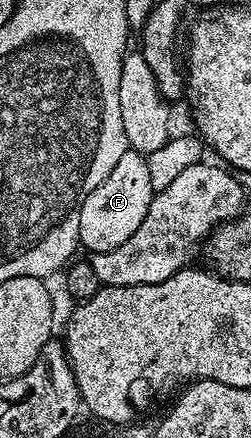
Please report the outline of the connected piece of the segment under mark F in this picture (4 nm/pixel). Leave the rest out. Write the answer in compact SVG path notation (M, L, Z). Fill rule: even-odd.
M128 148L112 172L82 201L79 245L89 253L99 254L124 244L144 222L155 193L145 155Z

